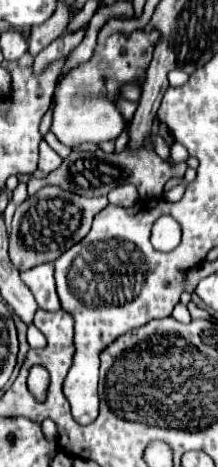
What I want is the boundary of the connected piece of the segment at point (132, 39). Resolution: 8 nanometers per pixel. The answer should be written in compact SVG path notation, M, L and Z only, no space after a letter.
M144 29L134 31L128 39L108 39L104 49L92 57L82 69L74 69L70 77L64 77L54 91L56 107L52 133L64 145L80 145L80 143L100 143L110 141L120 135L126 125L126 119L112 105L112 99L118 97L118 89L124 83L134 83L136 79L144 79L146 65L150 63L154 43L158 43L158 33L146 33Z

